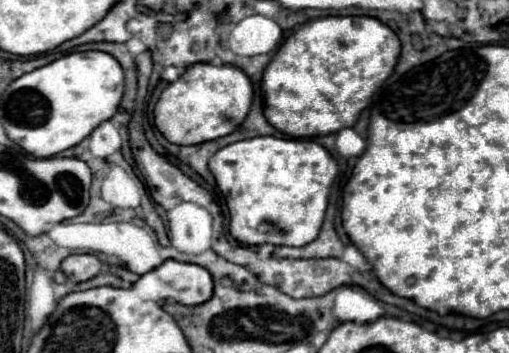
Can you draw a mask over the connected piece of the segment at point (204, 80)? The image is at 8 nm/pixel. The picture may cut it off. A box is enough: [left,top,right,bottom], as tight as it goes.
[153,64,251,146]

